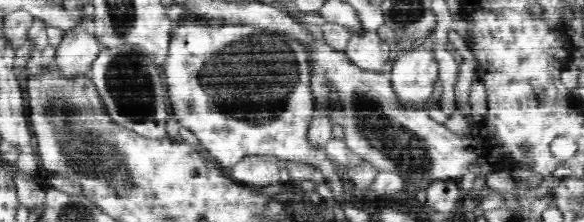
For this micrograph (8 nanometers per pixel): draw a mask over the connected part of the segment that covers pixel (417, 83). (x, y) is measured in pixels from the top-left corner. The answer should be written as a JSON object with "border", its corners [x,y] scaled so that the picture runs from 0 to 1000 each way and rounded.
{"border":[[[724,203],[709,225],[697,221],[693,239],[685,239],[675,297],[666,306],[673,414],[687,468],[729,486],[752,338],[743,239],[743,221],[735,225]]]}

